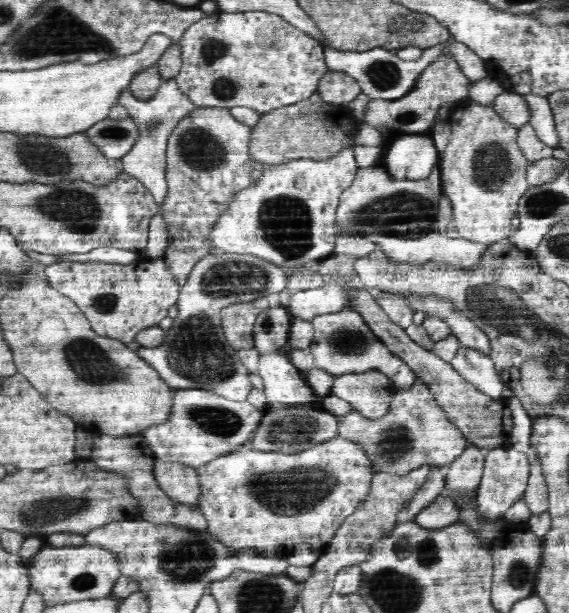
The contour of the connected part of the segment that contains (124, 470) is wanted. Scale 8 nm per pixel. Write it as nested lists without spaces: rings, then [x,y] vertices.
[[[94,433],[95,444],[91,446],[89,459],[92,460],[101,470],[116,471],[119,474],[131,479],[131,493],[141,504],[144,513],[140,519],[152,523],[169,523],[175,516],[175,505],[167,493],[157,484],[154,475],[155,453],[145,442],[145,437],[138,434],[131,434],[124,437],[114,437],[103,433]]]

